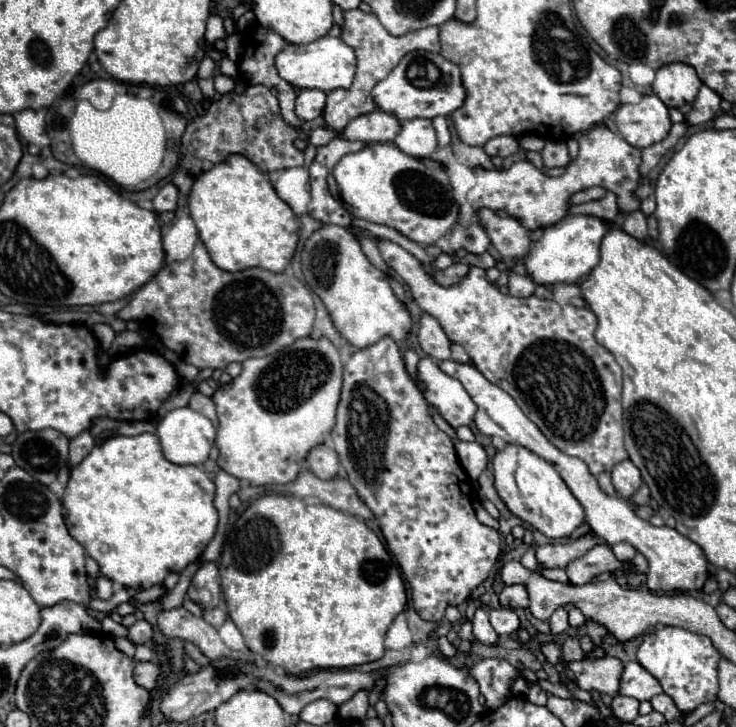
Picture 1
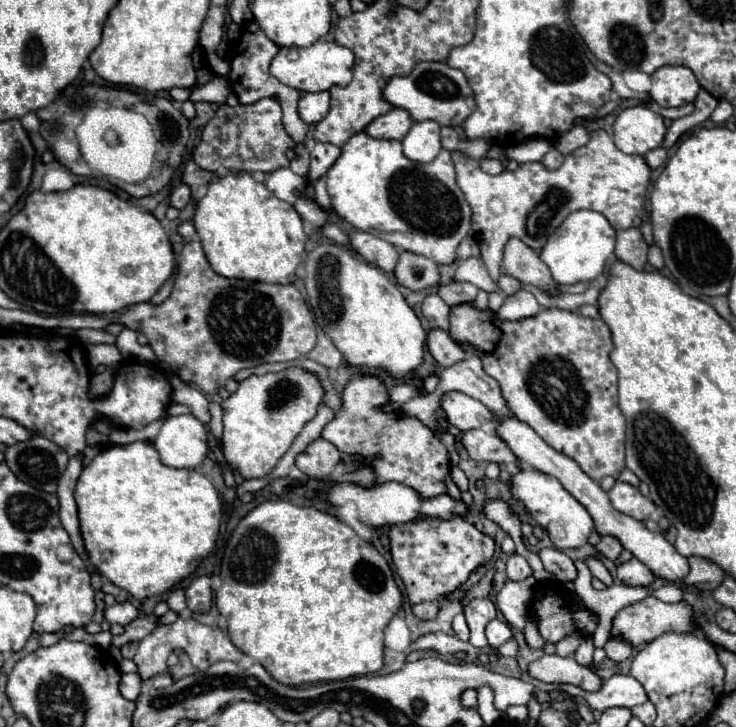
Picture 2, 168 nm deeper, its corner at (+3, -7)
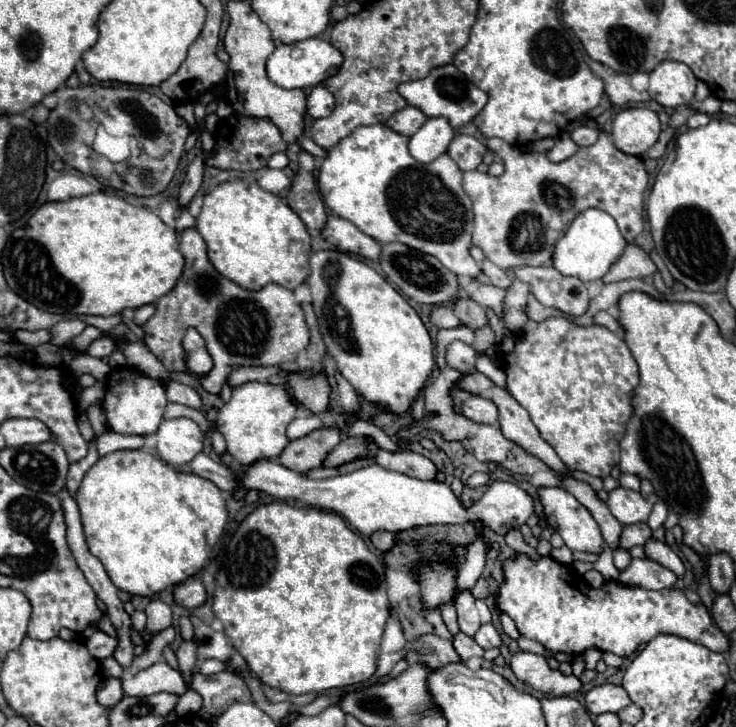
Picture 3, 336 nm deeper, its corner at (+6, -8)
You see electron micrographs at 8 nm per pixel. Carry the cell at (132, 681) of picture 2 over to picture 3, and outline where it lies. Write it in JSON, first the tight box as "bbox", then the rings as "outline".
{"bbox":[96,677,124,707],"outline":[[[116,677],[104,679],[104,683],[98,687],[98,693],[96,693],[98,701],[100,701],[102,705],[106,705],[106,707],[114,707],[114,705],[124,697],[124,691],[122,691],[120,683],[122,683],[122,681],[116,679]]]}

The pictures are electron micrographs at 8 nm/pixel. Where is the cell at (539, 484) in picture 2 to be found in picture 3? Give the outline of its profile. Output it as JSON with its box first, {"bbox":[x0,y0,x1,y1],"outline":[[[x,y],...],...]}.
{"bbox":[538,487,604,553],"outline":[[[542,487],[538,489],[538,497],[548,523],[572,551],[600,553],[604,539],[598,523],[572,493],[562,487]]]}

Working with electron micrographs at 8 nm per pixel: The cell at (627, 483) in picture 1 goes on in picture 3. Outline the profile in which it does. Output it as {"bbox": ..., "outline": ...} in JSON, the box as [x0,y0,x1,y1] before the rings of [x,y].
{"bbox":[608,487,658,525],"outline":[[[616,487],[614,491],[610,491],[608,509],[622,525],[630,525],[630,523],[646,521],[648,515],[652,513],[652,507],[656,501],[658,501],[656,495],[650,495],[648,499],[644,499],[644,495],[640,495],[636,491]]]}

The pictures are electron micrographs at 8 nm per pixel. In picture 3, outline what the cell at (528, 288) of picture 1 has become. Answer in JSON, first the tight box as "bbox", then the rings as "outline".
{"bbox":[482,259,512,289],"outline":[[[484,259],[484,263],[482,263],[482,267],[484,267],[484,273],[486,273],[486,277],[490,279],[490,283],[492,283],[494,287],[500,287],[500,289],[508,289],[508,287],[510,287],[512,279],[510,279],[510,275],[508,275],[504,269],[496,267],[494,263],[490,263],[490,261],[486,261],[486,259]]]}

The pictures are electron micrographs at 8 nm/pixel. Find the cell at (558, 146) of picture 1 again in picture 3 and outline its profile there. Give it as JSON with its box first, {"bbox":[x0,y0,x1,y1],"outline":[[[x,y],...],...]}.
{"bbox":[546,133,578,163],"outline":[[[562,133],[562,135],[556,139],[554,147],[546,153],[546,157],[548,157],[552,163],[560,163],[560,161],[572,157],[576,151],[578,151],[578,145],[570,139],[568,133]]]}

